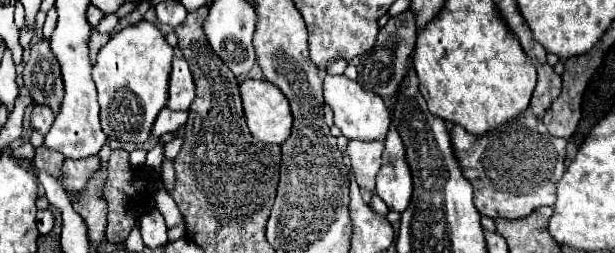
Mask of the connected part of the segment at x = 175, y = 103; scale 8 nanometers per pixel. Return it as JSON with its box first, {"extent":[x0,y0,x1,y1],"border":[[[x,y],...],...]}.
{"extent":[170,58,196,110],"border":[[[174,58],[172,62],[172,78],[170,78],[170,108],[172,110],[188,110],[196,96],[196,86],[188,62],[184,58]]]}

